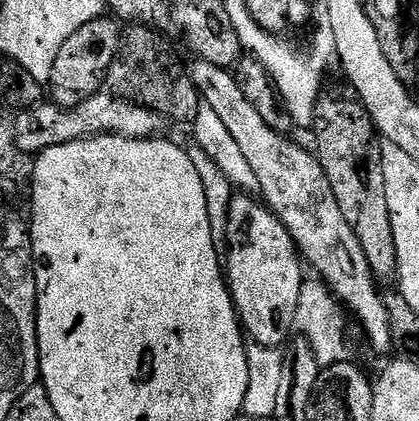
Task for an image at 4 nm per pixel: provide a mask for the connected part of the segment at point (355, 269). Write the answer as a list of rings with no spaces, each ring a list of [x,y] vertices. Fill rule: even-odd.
[[[200,60],[194,63],[194,66],[188,67],[189,75],[193,77],[204,101],[213,107],[219,120],[223,120],[223,124],[230,129],[247,164],[251,164],[251,172],[255,172],[260,197],[293,237],[300,257],[318,270],[316,273],[337,300],[350,315],[353,313],[357,317],[375,353],[385,354],[389,349],[394,349],[391,316],[387,316],[385,294],[377,287],[378,279],[359,244],[359,236],[355,236],[351,224],[343,220],[339,200],[335,200],[335,192],[331,192],[331,184],[316,153],[292,142],[288,133],[271,128],[271,124],[259,116],[255,104],[243,96],[243,88],[239,88],[236,77],[226,67]]]

